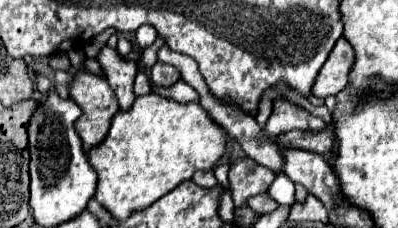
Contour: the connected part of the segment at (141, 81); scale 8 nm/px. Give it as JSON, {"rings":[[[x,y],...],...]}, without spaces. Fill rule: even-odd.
{"rings":[[[137,72],[137,78],[135,78],[135,96],[145,96],[149,92],[151,92],[149,76],[145,72]]]}

